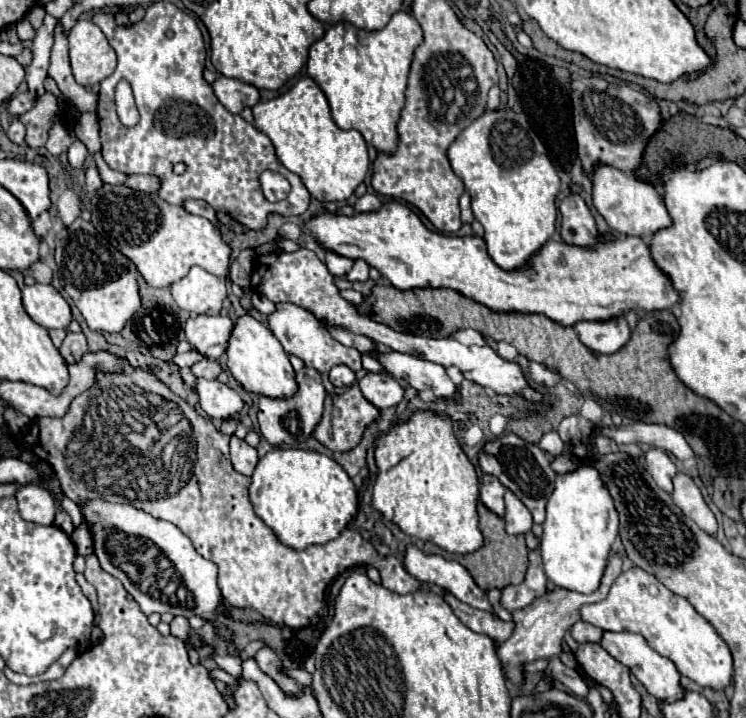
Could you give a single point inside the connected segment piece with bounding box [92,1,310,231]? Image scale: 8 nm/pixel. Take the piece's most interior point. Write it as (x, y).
(162, 57)

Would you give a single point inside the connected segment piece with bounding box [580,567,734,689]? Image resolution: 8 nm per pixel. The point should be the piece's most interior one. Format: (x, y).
(638, 602)

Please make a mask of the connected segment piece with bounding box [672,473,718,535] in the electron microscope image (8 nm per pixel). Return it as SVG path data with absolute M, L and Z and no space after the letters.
M678 473L674 477L674 493L672 493L672 499L684 511L686 517L694 519L694 523L702 531L706 531L708 535L716 535L718 521L716 521L714 513L710 511L710 507L704 503L704 497L702 497L700 489L696 487L696 483L688 475Z

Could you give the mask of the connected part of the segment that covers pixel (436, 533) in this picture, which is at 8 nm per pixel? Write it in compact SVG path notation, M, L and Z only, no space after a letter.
M418 411L410 421L394 425L376 441L378 477L372 505L412 539L432 541L450 553L474 553L484 543L476 511L480 481L476 467L458 451L462 449L448 417Z

